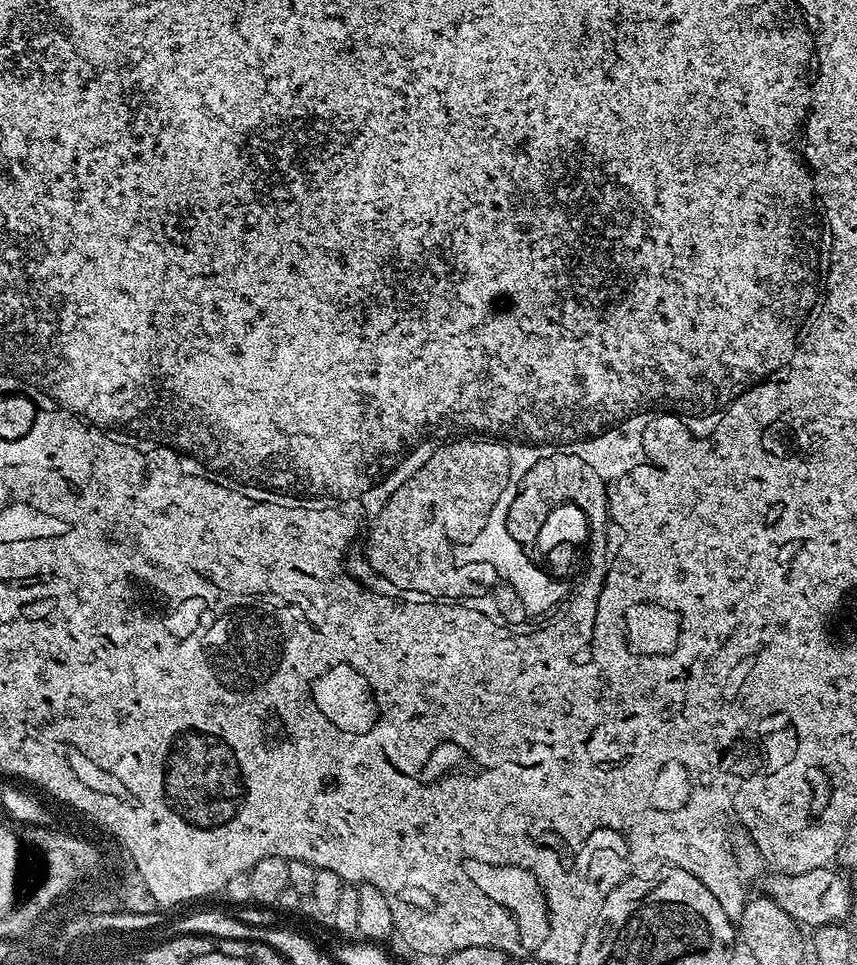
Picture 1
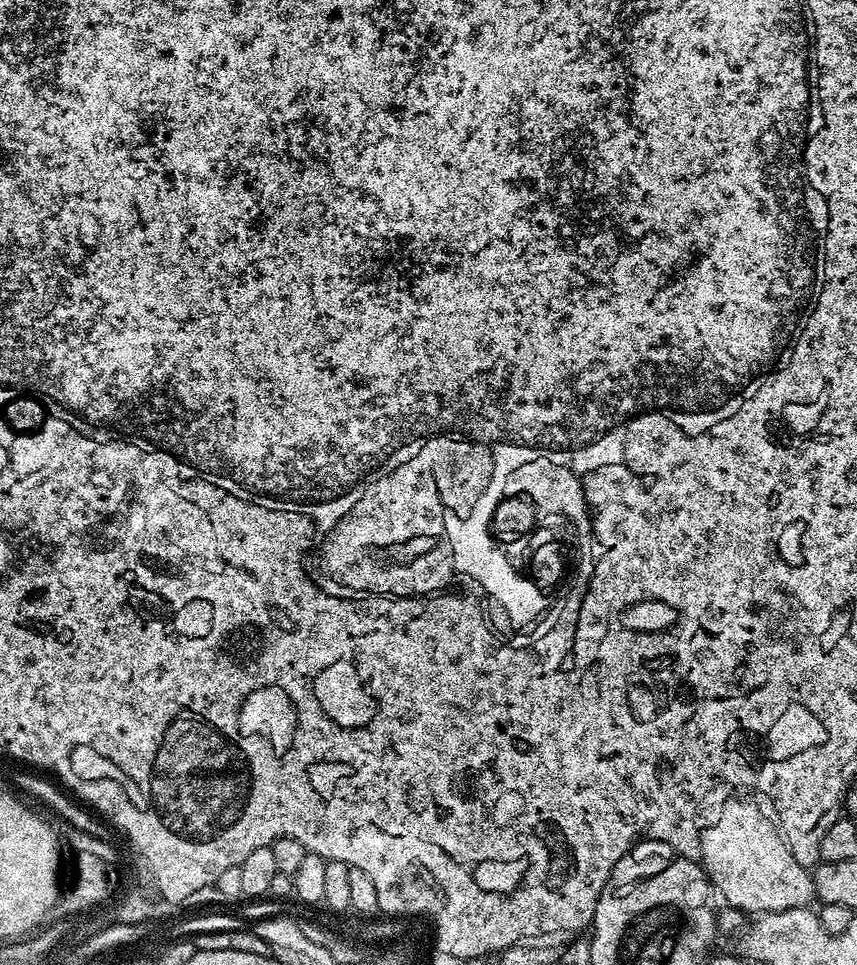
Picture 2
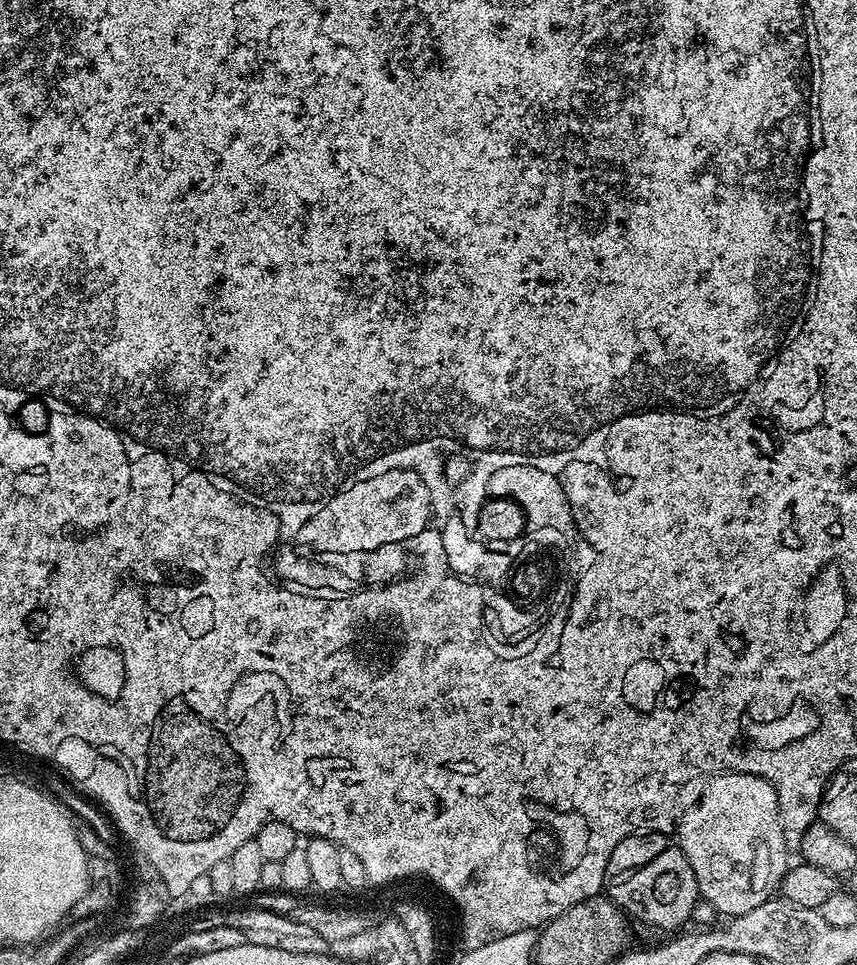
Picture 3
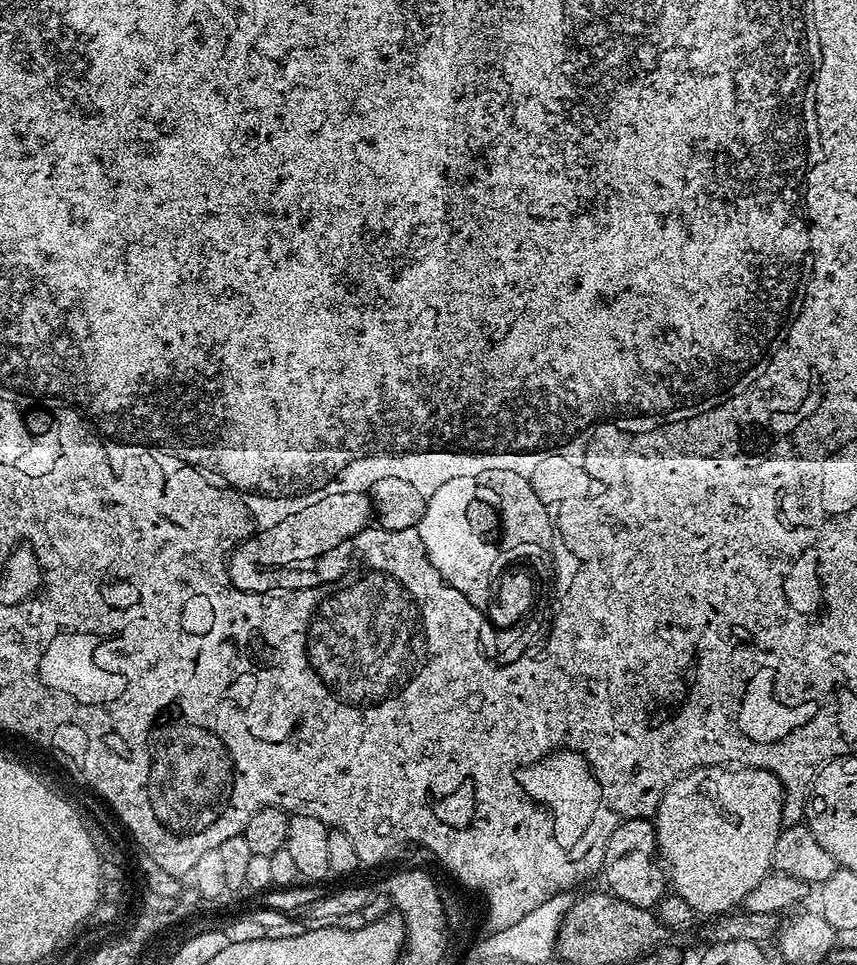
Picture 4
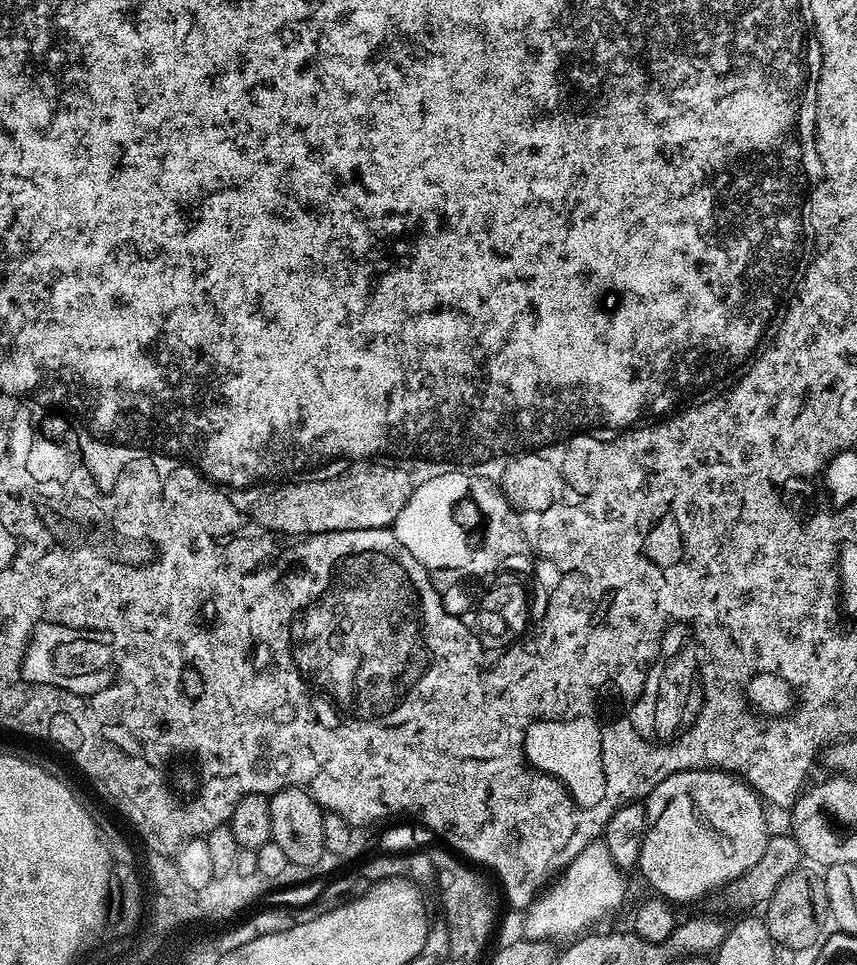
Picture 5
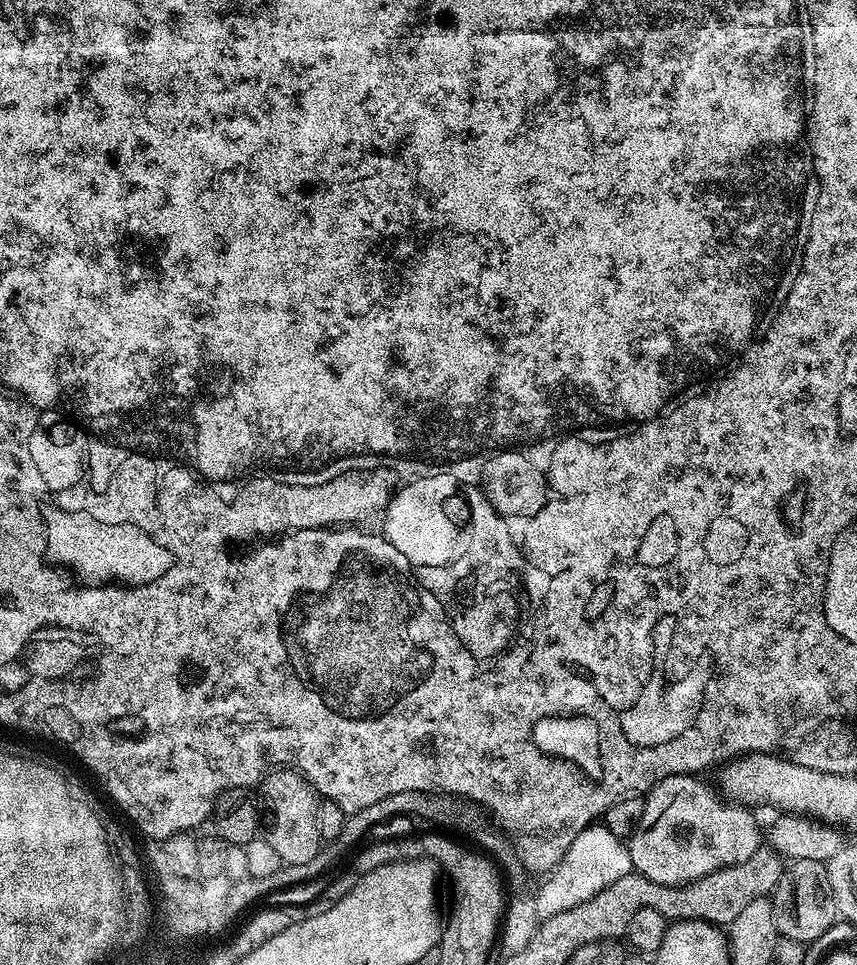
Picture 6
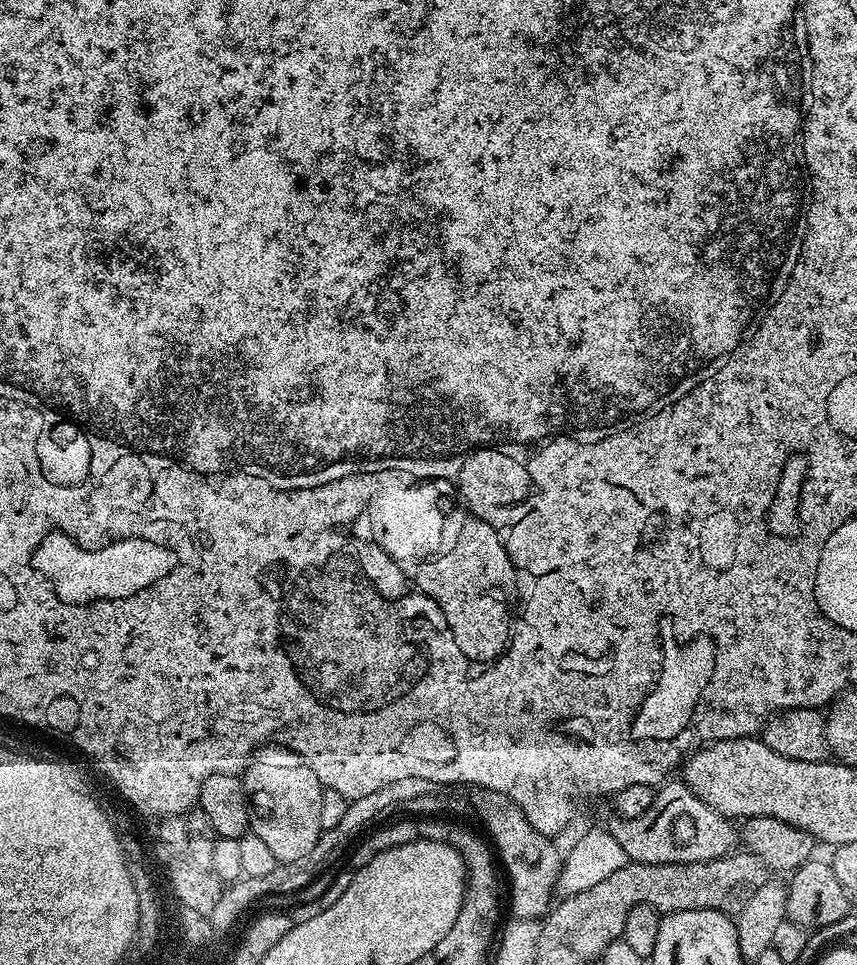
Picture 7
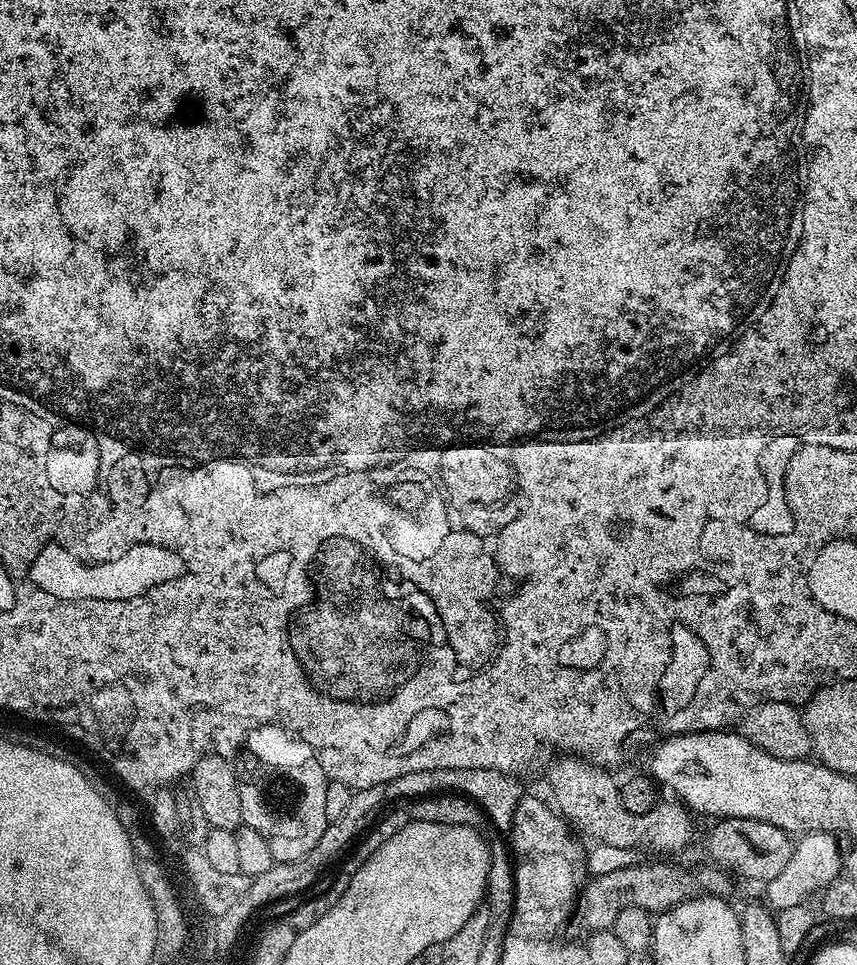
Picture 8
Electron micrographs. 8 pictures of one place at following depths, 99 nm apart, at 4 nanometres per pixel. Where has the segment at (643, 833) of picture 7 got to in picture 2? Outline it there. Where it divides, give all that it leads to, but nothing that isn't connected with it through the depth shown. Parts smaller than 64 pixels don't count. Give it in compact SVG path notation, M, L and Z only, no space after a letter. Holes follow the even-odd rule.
M732 800L717 818L716 824L700 832L700 860L702 867L712 881L712 887L725 905L736 907L745 914L763 914L806 908L813 903L813 873L803 864L796 863L794 854L788 848L773 817L767 811L755 808L748 800Z

